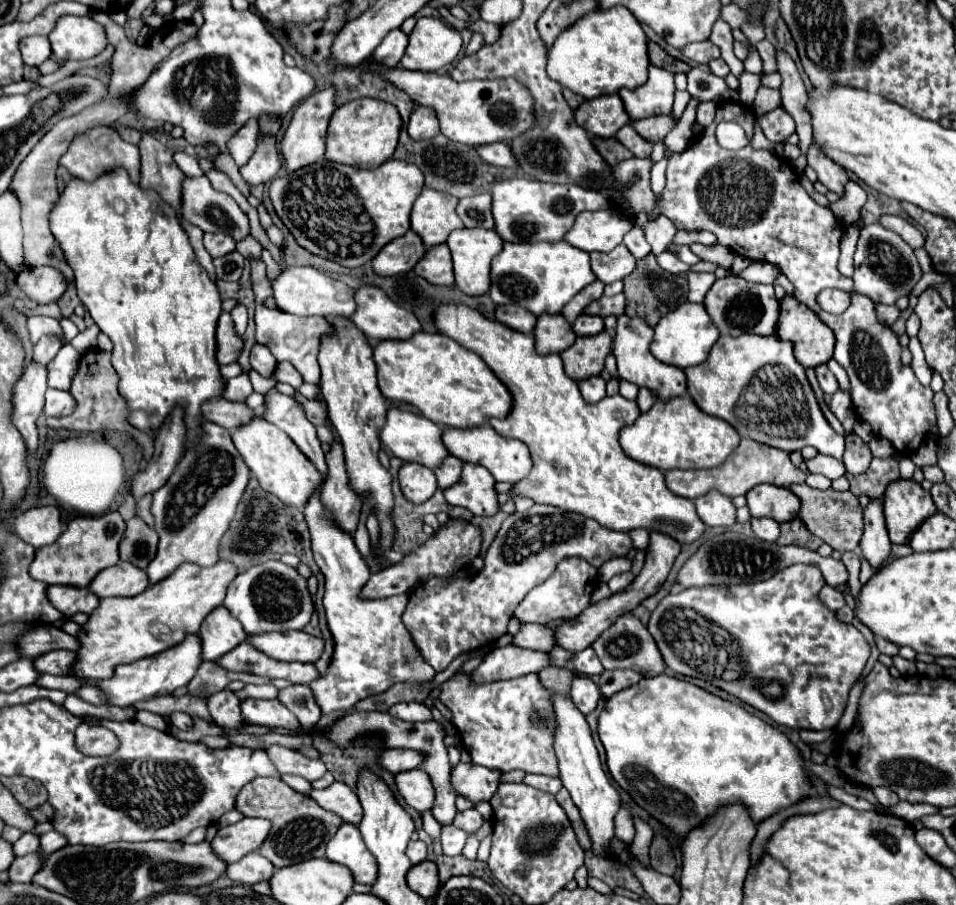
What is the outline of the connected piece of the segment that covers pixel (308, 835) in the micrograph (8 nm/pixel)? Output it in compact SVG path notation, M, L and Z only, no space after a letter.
M279 777L253 779L237 795L235 809L243 817L261 817L271 821L271 831L265 843L259 847L259 853L267 857L275 867L287 867L307 859L325 857L327 841L337 833L339 825L343 823L335 813L321 809L317 803L313 803L311 797L293 791Z

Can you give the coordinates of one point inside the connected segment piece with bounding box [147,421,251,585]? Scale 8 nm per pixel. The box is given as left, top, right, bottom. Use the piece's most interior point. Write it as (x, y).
(192, 510)

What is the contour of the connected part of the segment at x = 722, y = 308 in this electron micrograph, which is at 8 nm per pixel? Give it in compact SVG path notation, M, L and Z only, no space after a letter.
M727 275L725 279L717 279L705 297L705 309L721 335L773 335L779 319L779 301L775 299L773 285L749 283L737 275Z

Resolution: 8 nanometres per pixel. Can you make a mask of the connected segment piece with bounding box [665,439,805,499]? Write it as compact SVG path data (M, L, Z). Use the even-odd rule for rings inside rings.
M741 439L737 449L733 451L733 455L729 455L729 459L721 467L691 469L691 471L673 469L673 471L665 471L665 481L667 481L667 487L675 495L687 497L687 499L697 499L711 489L715 489L727 497L737 497L737 495L745 495L745 491L749 491L749 487L762 483L781 485L781 487L787 487L793 483L805 483L805 473L801 469L793 467L793 463L789 461L789 453L785 453L781 449L773 449L769 445L761 445L753 439Z

